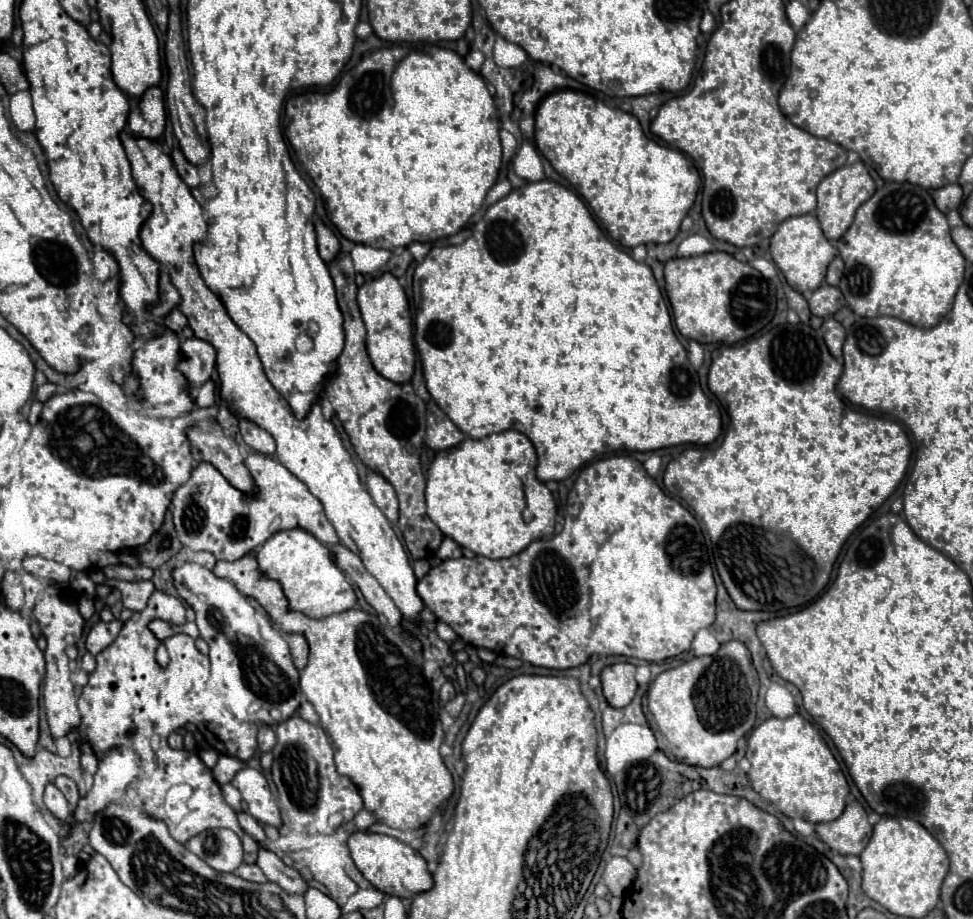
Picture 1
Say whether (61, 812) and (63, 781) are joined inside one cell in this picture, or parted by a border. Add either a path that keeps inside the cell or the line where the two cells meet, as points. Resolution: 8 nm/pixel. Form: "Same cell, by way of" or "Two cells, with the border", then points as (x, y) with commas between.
Two cells, with the border (53, 783), (66, 797), (69, 805), (73, 807)

